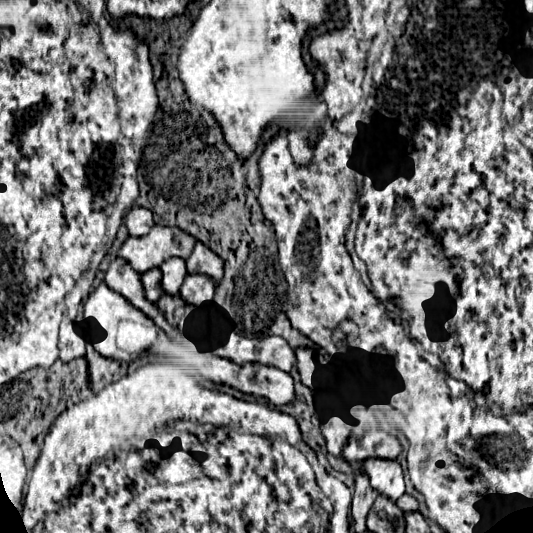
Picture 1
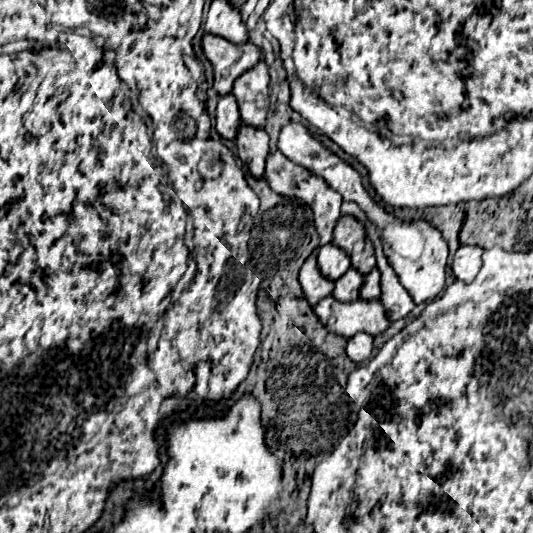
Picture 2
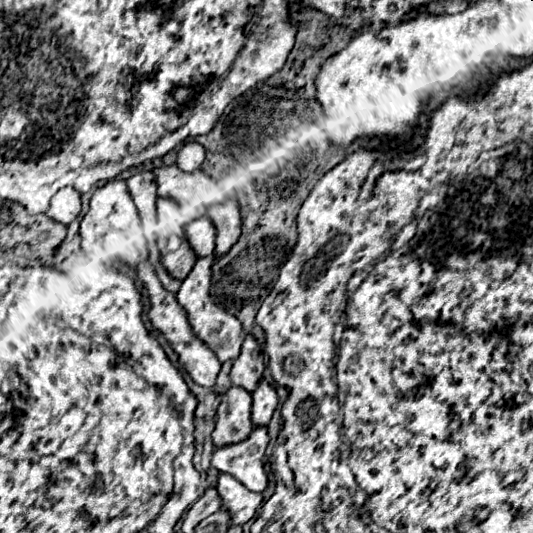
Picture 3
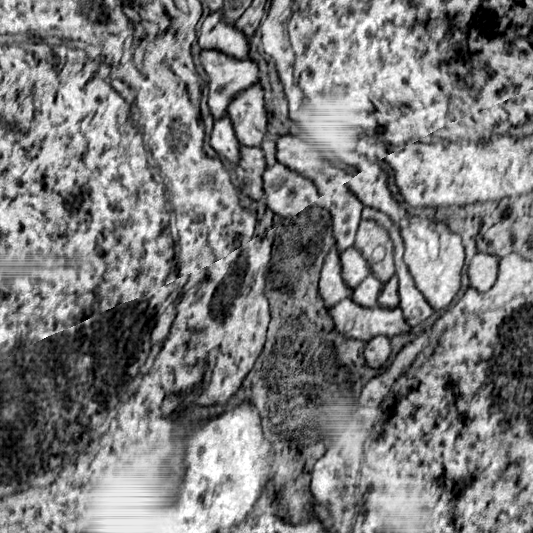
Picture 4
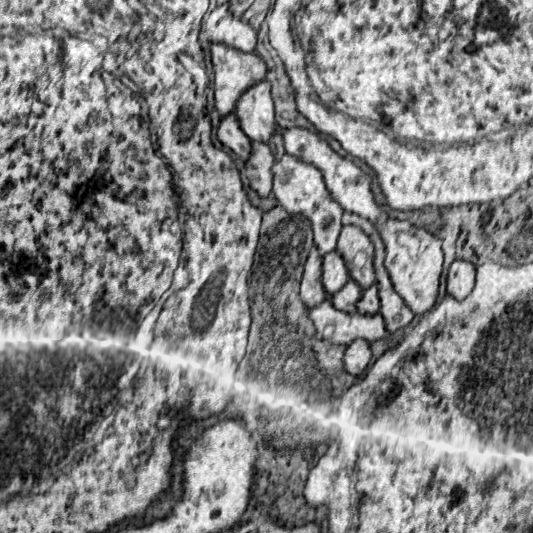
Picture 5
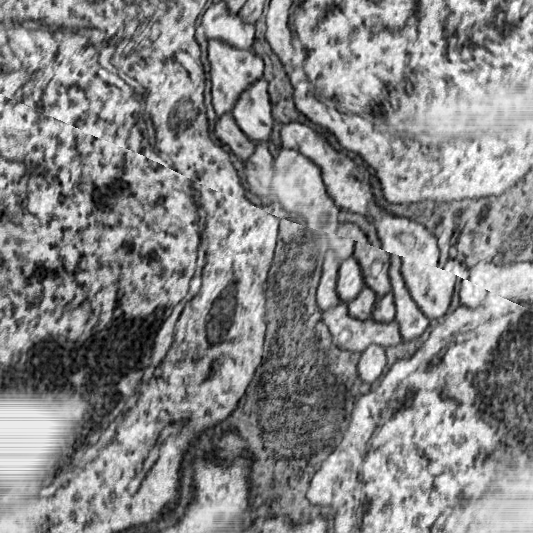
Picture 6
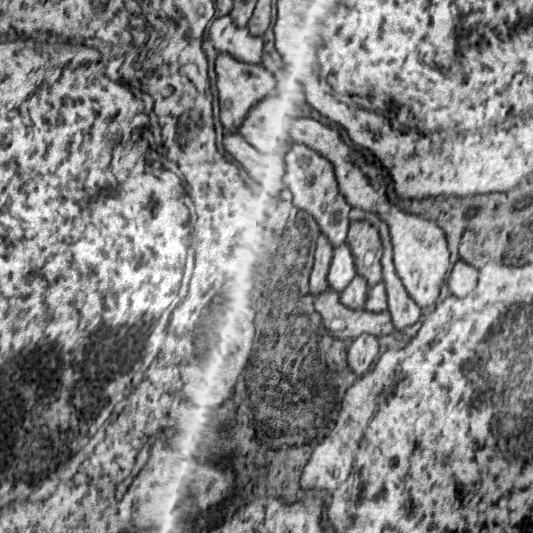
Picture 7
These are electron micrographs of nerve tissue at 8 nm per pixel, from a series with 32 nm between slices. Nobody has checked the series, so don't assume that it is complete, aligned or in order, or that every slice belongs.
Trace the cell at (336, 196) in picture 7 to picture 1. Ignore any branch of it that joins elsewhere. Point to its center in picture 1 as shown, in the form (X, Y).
(273, 349)

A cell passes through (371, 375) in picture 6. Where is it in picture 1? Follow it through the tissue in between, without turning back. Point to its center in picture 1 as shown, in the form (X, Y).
(138, 220)

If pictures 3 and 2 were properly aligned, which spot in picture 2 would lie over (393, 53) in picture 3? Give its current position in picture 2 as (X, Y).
(208, 521)

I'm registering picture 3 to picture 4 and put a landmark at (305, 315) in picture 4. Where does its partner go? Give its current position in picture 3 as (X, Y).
(262, 203)

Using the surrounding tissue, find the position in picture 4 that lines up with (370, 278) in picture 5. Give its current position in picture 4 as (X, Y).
(389, 273)

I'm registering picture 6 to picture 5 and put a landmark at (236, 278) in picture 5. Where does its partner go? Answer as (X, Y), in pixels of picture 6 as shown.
(252, 284)

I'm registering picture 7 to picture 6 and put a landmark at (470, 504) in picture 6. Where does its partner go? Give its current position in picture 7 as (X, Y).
(462, 491)

